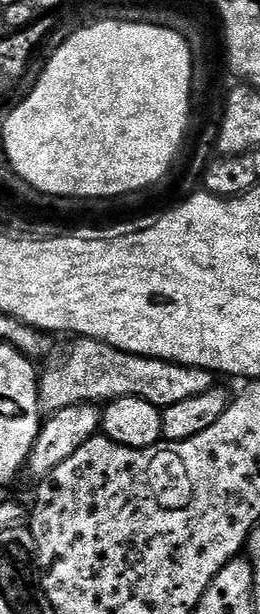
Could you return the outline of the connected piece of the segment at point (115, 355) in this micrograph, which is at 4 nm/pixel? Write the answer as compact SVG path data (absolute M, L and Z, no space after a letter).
M80 338L75 343L64 360L54 361L45 372L43 369L39 373L40 406L45 413L51 414L75 404L117 400L123 396L137 396L163 410L174 406L174 402L205 393L214 386L213 373L204 368L191 368L175 364L173 360L156 360L153 356L123 352L101 340Z

